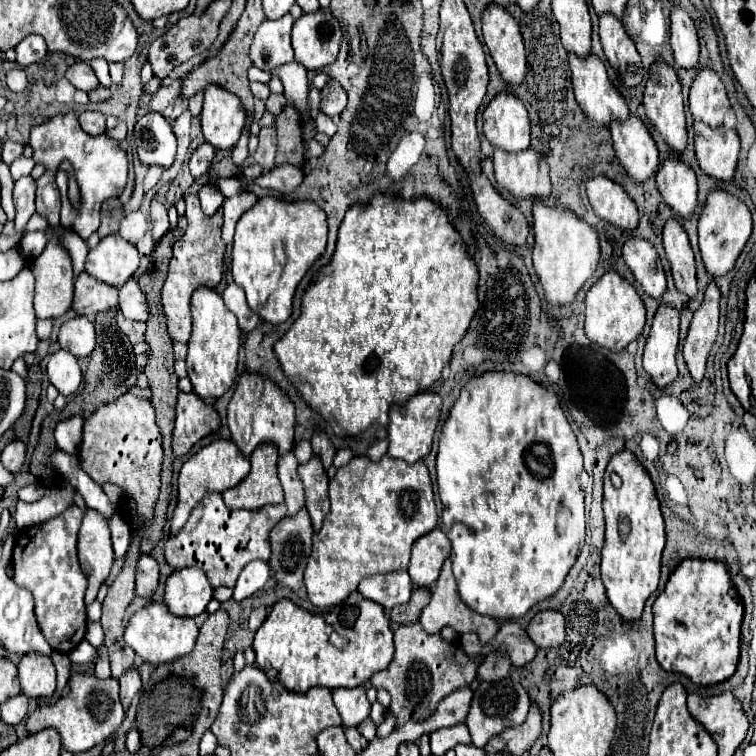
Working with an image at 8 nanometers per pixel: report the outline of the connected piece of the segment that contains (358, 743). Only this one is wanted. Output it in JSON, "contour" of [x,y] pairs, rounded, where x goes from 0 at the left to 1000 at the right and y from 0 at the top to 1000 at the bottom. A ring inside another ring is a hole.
{"contour":[[[455,963],[455,971],[458,971],[458,979],[463,981],[463,987],[474,995],[474,992],[479,992],[479,989],[484,989],[484,976],[471,966],[471,963]]]}

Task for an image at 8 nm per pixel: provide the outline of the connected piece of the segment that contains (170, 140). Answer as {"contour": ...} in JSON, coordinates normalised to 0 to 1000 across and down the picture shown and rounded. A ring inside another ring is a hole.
{"contour":[[[196,148],[177,167],[183,209],[193,220],[225,222],[233,206],[233,183],[228,167],[209,148]]]}

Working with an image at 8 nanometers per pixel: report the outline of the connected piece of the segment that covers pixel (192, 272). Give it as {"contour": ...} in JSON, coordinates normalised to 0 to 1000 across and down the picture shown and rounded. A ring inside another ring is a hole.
{"contour":[[[246,257],[246,291],[249,302],[246,310],[230,323],[230,339],[225,344],[222,368],[214,381],[214,402],[222,423],[222,442],[233,452],[249,452],[251,437],[254,437],[254,418],[251,418],[251,394],[259,381],[286,381],[294,370],[294,354],[296,354],[296,320],[291,315],[294,302],[294,280],[283,283],[283,288],[275,288],[267,275],[259,257]]]}

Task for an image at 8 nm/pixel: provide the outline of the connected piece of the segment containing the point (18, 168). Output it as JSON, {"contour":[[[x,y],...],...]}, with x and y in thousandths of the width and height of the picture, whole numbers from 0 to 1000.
{"contour":[[[26,206],[24,212],[19,212],[19,214],[13,217],[13,228],[16,228],[16,235],[19,235],[19,238],[24,238],[24,235],[29,235],[29,233],[37,233],[37,230],[42,228],[42,222],[45,222],[45,212],[32,209],[32,206]]]}

